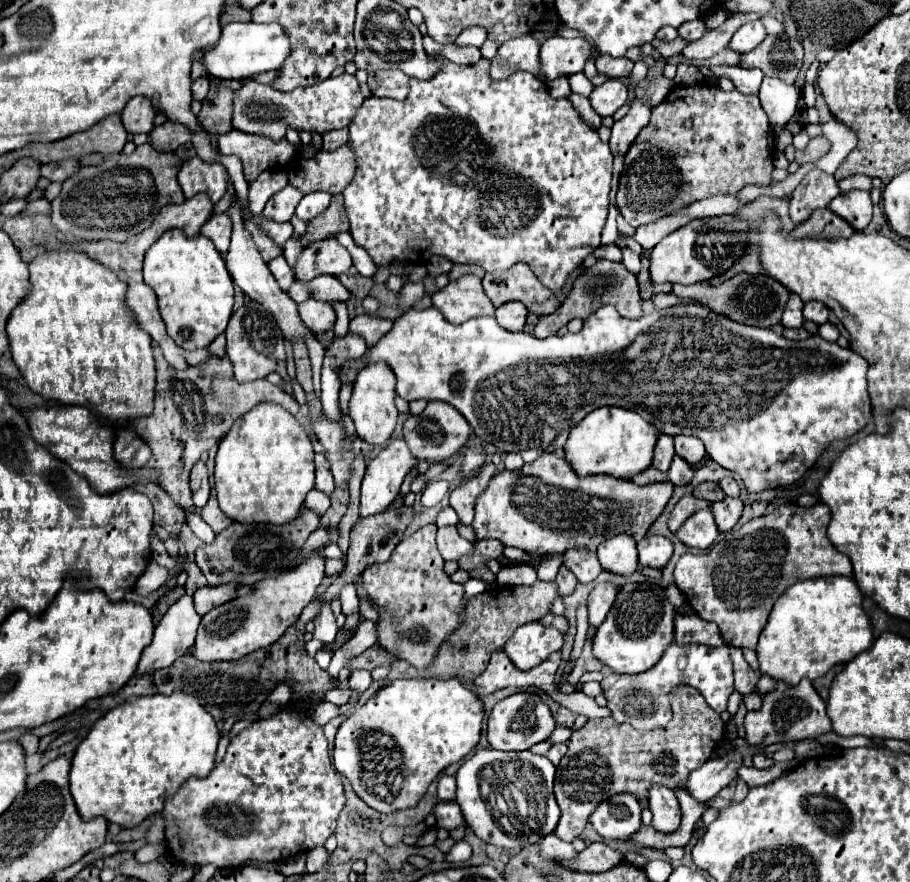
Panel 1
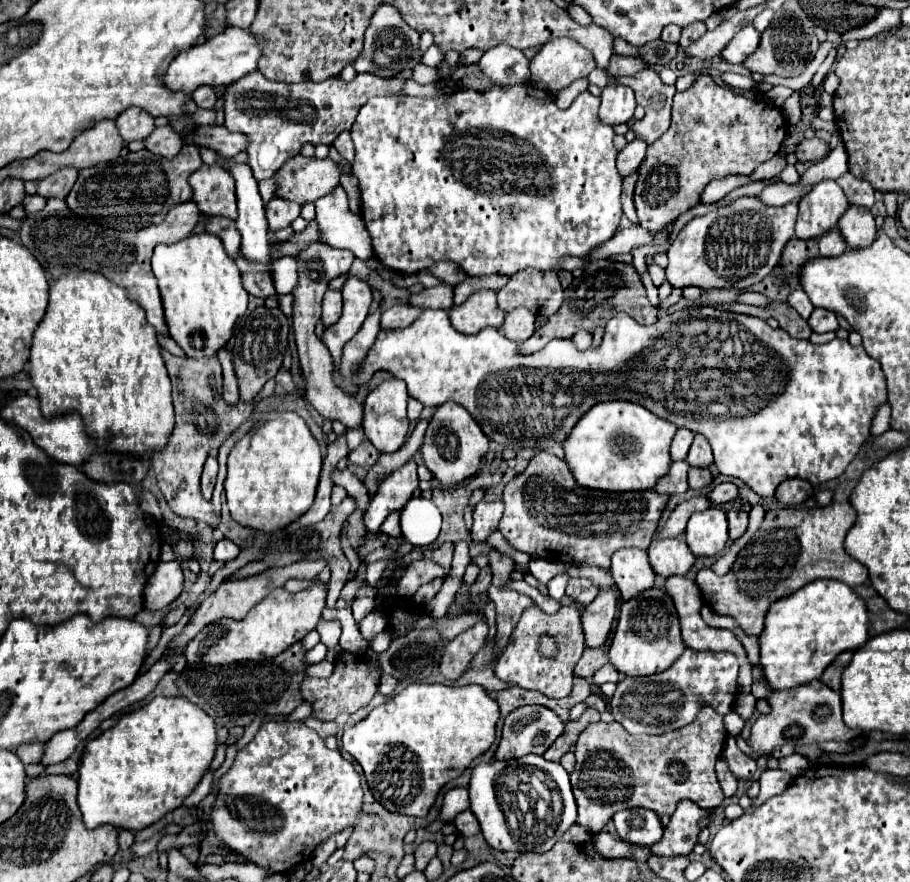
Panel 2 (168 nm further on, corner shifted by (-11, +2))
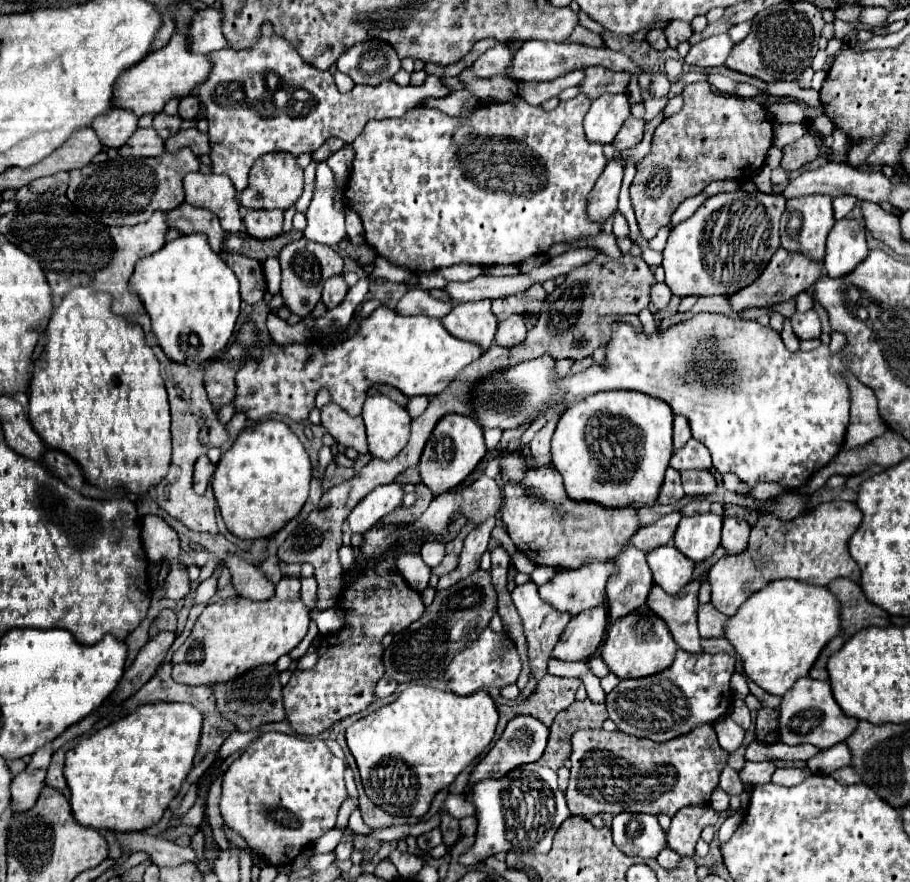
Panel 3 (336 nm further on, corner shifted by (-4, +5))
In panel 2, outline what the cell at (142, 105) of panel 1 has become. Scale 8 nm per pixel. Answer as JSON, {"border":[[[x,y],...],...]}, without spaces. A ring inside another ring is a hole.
{"border":[[[128,108],[116,118],[116,128],[124,142],[144,140],[154,130],[154,118],[140,108]]]}

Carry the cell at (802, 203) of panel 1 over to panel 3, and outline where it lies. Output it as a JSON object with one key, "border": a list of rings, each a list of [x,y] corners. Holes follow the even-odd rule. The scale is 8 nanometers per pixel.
{"border":[[[809,195],[809,197],[799,197],[799,199],[789,199],[787,209],[781,217],[781,247],[787,251],[803,253],[817,261],[823,261],[825,239],[835,223],[831,201],[833,197],[829,195]]]}

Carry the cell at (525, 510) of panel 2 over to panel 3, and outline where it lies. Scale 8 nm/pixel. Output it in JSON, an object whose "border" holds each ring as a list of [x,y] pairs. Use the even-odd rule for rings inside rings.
{"border":[[[551,465],[543,467],[529,467],[525,471],[525,477],[519,483],[507,481],[503,485],[503,505],[501,505],[501,519],[503,525],[511,537],[511,541],[517,545],[517,549],[529,557],[533,565],[551,565],[559,569],[577,569],[585,565],[587,559],[611,559],[617,557],[617,553],[631,543],[633,533],[639,531],[639,515],[635,507],[601,507],[593,501],[575,501],[569,499],[559,471],[555,471]]]}

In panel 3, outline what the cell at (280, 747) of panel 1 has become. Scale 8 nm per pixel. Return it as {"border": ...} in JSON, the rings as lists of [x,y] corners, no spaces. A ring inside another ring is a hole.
{"border":[[[269,731],[257,737],[249,747],[237,757],[223,775],[223,795],[221,795],[221,817],[229,829],[239,833],[253,853],[267,859],[271,865],[291,865],[297,855],[301,855],[315,839],[325,831],[335,827],[337,811],[347,799],[345,789],[345,761],[335,757],[321,739],[299,739],[297,735]]]}

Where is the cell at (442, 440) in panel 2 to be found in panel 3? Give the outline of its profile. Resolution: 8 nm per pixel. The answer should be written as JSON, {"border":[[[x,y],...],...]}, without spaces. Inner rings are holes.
{"border":[[[449,413],[439,419],[437,427],[433,429],[431,437],[425,443],[421,463],[419,463],[421,479],[435,495],[441,495],[447,489],[453,489],[459,483],[463,483],[467,479],[467,475],[483,459],[485,453],[487,453],[487,447],[483,441],[483,429],[467,415],[463,417],[457,413]]]}

